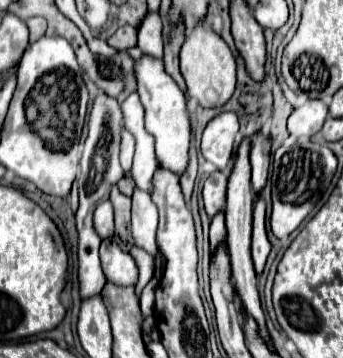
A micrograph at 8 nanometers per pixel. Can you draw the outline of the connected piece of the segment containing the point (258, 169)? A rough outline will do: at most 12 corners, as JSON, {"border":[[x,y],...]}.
{"border":[[262,133],[252,145],[252,189],[260,195],[270,167],[270,141]]}

